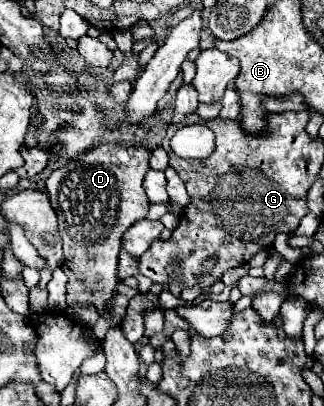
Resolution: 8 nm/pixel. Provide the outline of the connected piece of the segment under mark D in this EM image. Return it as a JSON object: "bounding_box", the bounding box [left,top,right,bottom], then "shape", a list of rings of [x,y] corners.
{"bounding_box":[46,143,150,313],"shape":[[[100,143],[92,147],[86,153],[80,153],[76,161],[68,161],[64,167],[54,169],[50,177],[46,179],[46,193],[50,197],[52,209],[58,217],[58,233],[64,243],[64,261],[62,269],[68,275],[66,283],[66,297],[68,305],[84,305],[92,303],[102,313],[104,305],[112,301],[114,289],[120,285],[118,281],[118,253],[120,253],[120,237],[126,233],[128,227],[132,227],[136,221],[144,219],[144,213],[148,213],[150,201],[142,189],[142,181],[148,165],[148,151],[142,147],[136,147],[132,143]]]}

